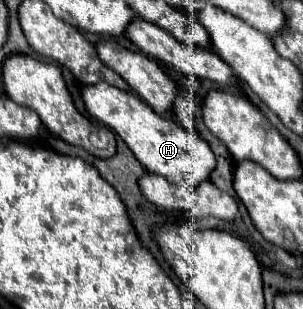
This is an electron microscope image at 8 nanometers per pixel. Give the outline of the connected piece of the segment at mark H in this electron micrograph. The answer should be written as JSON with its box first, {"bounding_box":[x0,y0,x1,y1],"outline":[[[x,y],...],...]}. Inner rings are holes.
{"bounding_box":[83,82,215,186],"outline":[[[97,82],[83,88],[83,100],[89,116],[115,130],[147,172],[159,174],[173,184],[187,182],[197,186],[199,182],[209,180],[209,174],[215,170],[215,154],[197,132],[191,132],[173,118],[155,114],[139,96],[123,92],[107,82]]]}

